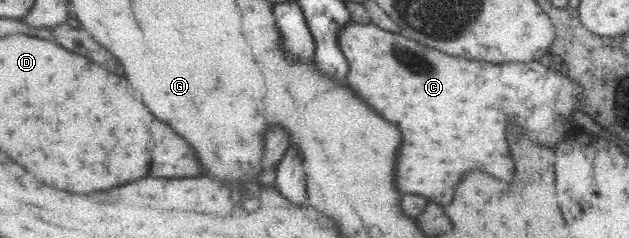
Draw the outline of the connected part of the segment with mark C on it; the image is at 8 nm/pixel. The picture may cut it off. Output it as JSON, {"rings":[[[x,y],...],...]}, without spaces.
{"rings":[[[354,21],[347,22],[337,34],[337,43],[340,52],[344,55],[346,62],[348,63],[349,72],[345,76],[343,83],[351,88],[351,92],[356,92],[360,96],[360,100],[364,100],[380,118],[388,120],[390,124],[398,124],[398,130],[400,130],[400,136],[402,136],[402,142],[400,142],[400,150],[398,150],[398,162],[394,164],[396,172],[394,172],[394,184],[396,184],[396,190],[402,192],[402,194],[414,194],[417,196],[426,196],[430,202],[436,202],[436,204],[448,204],[452,200],[452,188],[454,184],[458,182],[458,178],[468,172],[468,170],[474,170],[478,166],[478,170],[482,172],[488,172],[488,174],[494,174],[494,178],[502,180],[502,182],[510,182],[512,174],[514,174],[514,166],[512,166],[512,160],[510,160],[510,152],[508,152],[508,146],[506,146],[506,140],[504,140],[504,118],[508,114],[508,118],[514,118],[512,122],[518,122],[524,130],[524,134],[530,138],[530,140],[536,140],[544,146],[550,146],[550,148],[556,148],[556,144],[564,142],[564,137],[568,130],[572,127],[570,123],[570,111],[577,109],[577,100],[581,99],[581,87],[579,84],[570,80],[567,76],[552,71],[549,67],[538,63],[538,61],[526,61],[517,63],[485,63],[484,61],[475,61],[468,59],[461,59],[460,57],[446,55],[445,52],[437,51],[430,48],[425,44],[410,40],[400,33],[393,33],[386,29],[380,28],[378,25],[372,23],[355,23]]]}

